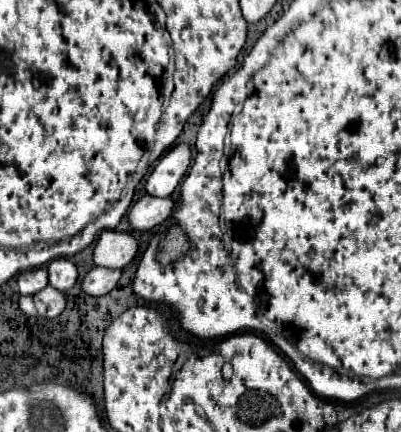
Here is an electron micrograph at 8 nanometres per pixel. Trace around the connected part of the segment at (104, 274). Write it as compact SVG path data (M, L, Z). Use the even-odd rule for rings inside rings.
M92 267L86 273L86 277L82 279L82 291L90 297L102 297L116 287L120 275L122 275L122 271L118 271L118 269Z

